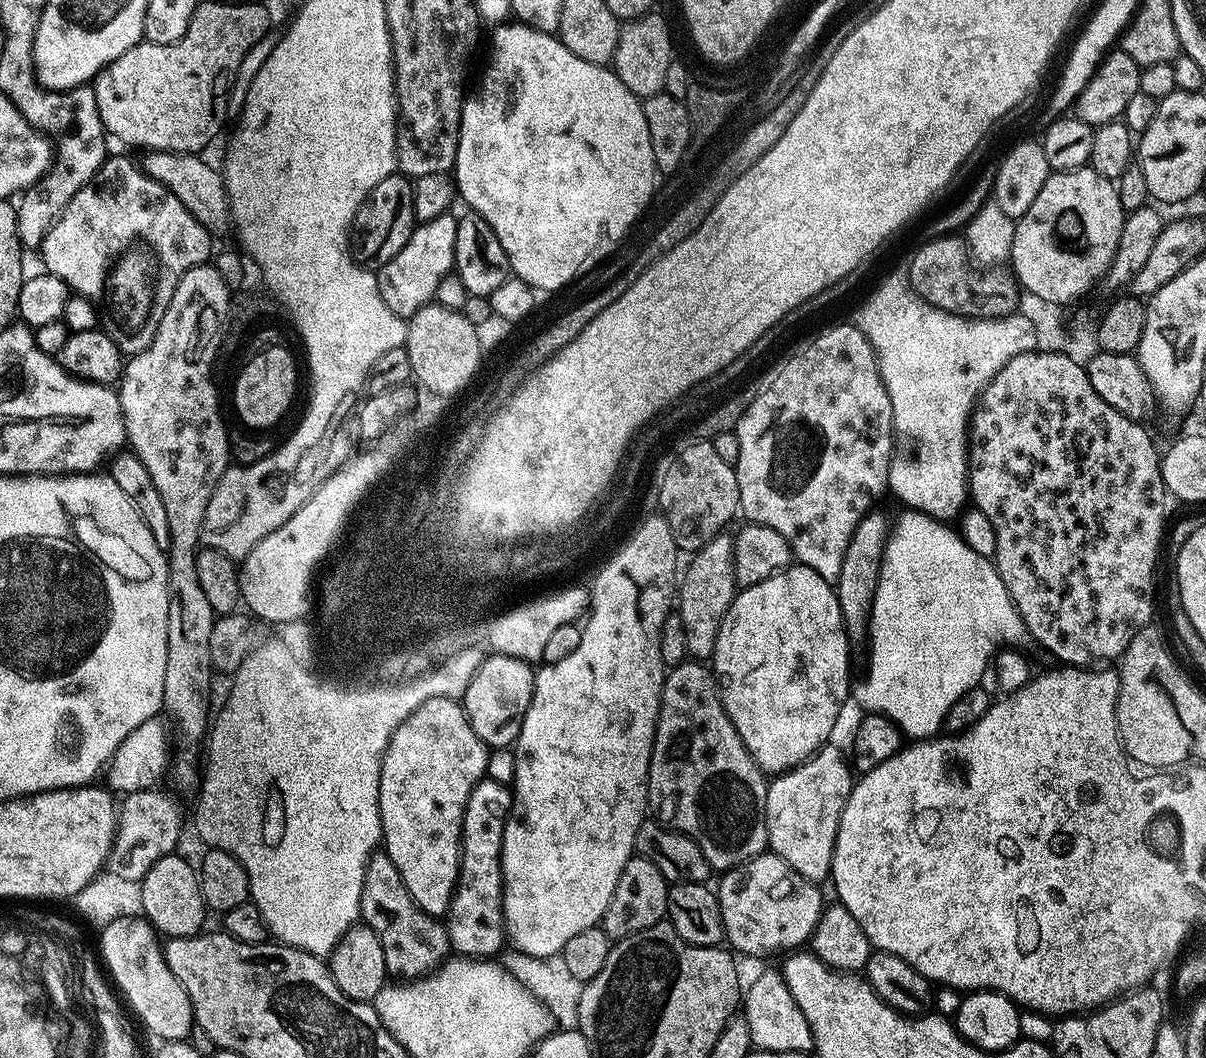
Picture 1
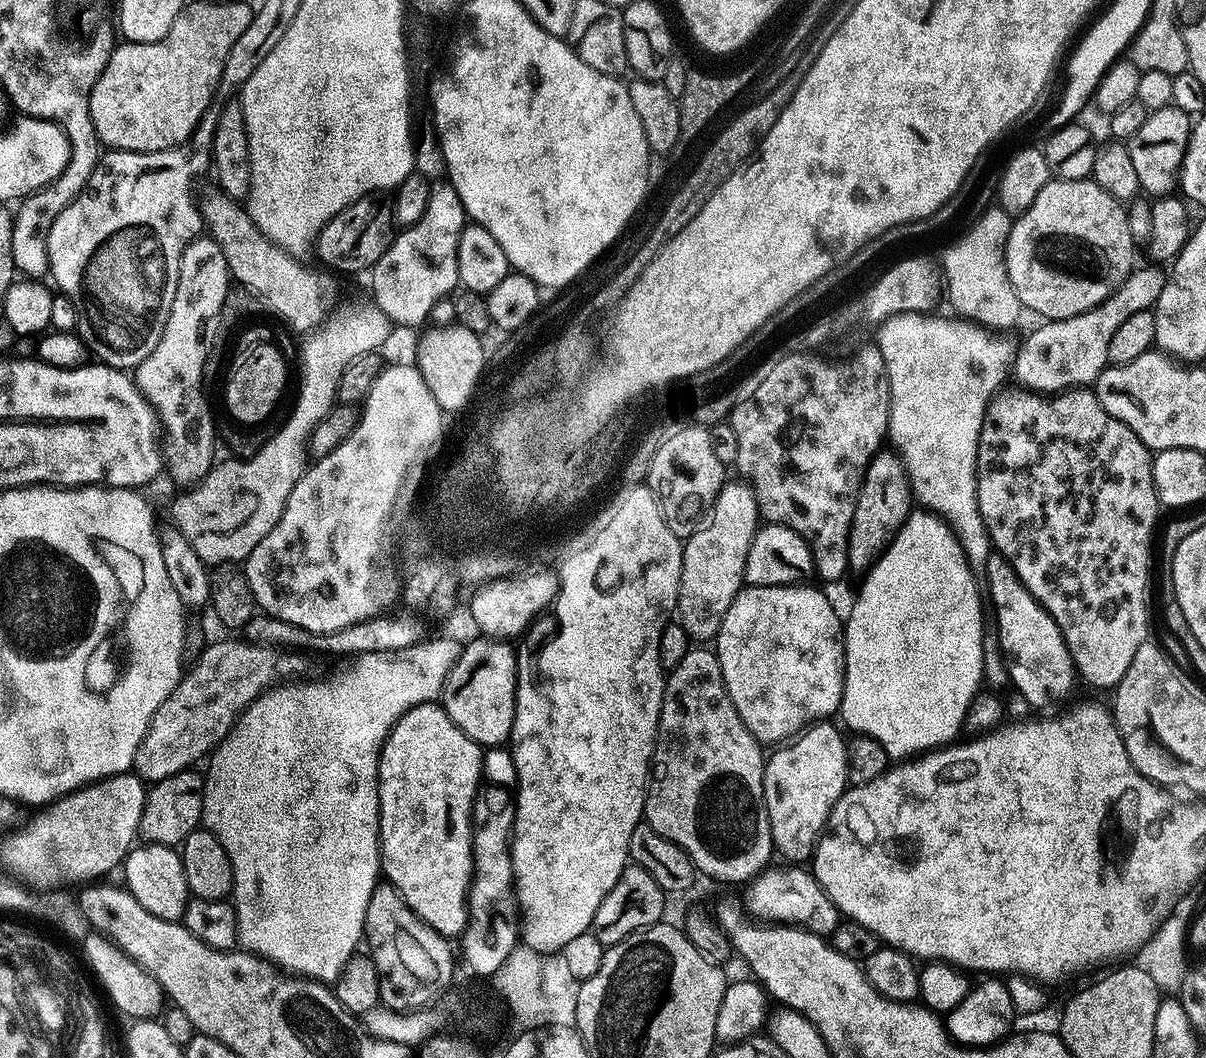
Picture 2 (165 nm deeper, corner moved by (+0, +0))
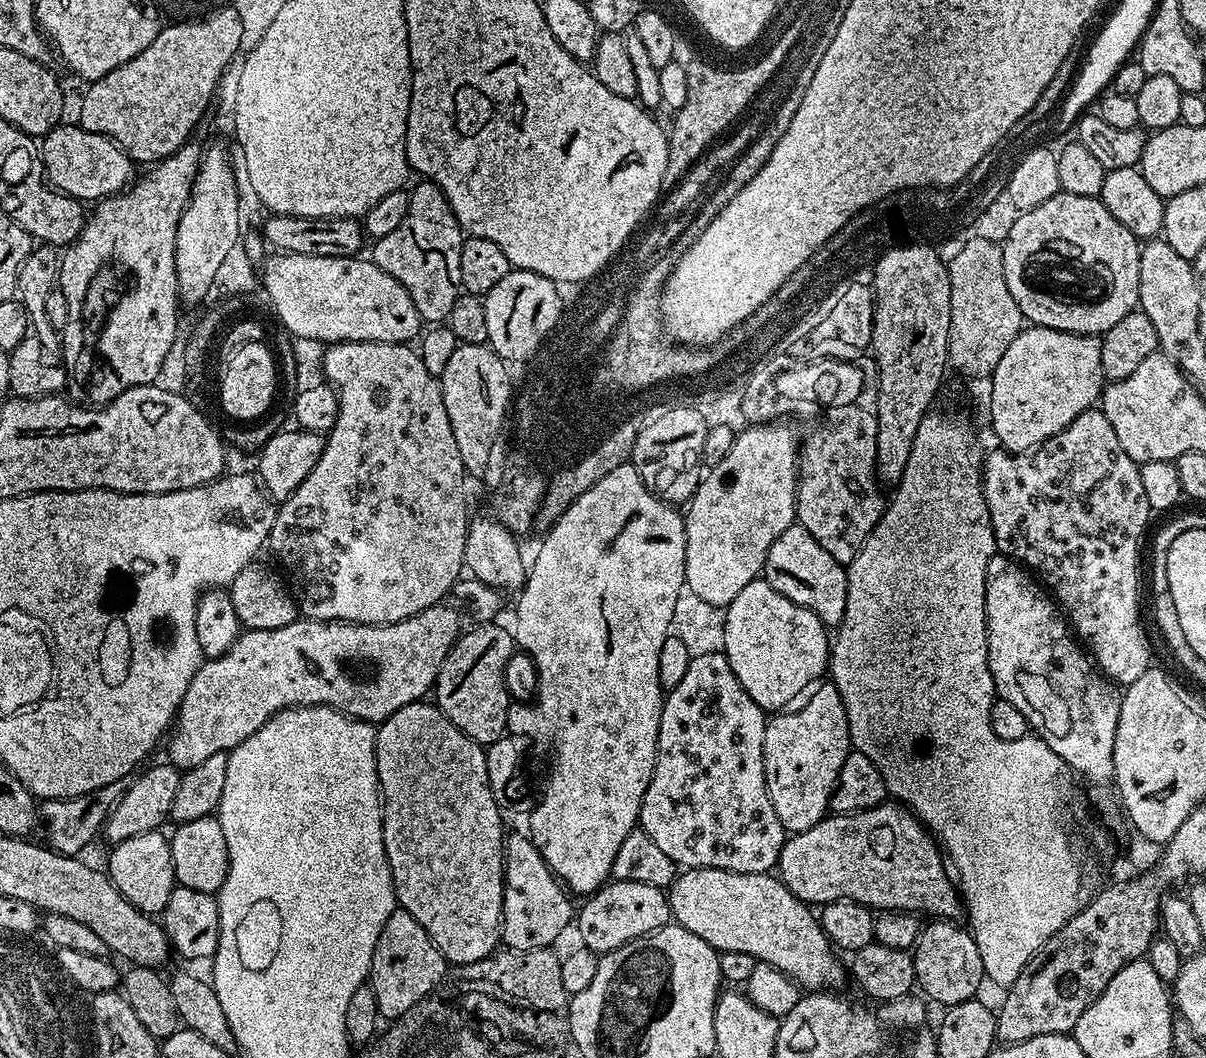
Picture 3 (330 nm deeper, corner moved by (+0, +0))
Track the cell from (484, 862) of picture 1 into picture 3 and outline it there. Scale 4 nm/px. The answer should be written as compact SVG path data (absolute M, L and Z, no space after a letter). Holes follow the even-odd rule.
M509 831L504 841L504 905L500 919L502 940L507 947L514 950L552 948L555 940L573 923L574 904L572 908L571 902L568 901L569 893L552 873L550 866L546 866L542 854L532 845L531 839L521 832Z

